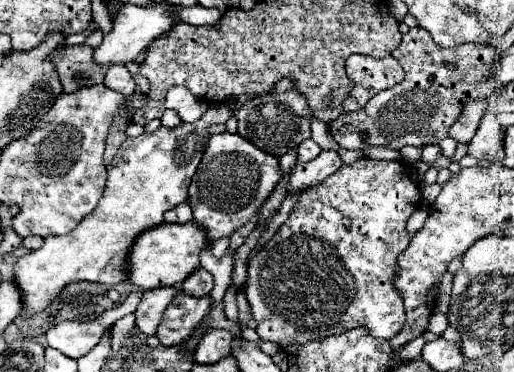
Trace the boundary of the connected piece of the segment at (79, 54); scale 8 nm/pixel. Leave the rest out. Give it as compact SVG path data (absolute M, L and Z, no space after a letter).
M73 45L59 49L53 53L51 61L55 63L65 93L75 93L83 87L93 87L103 83L105 69L101 65L93 65L93 47L89 45Z

